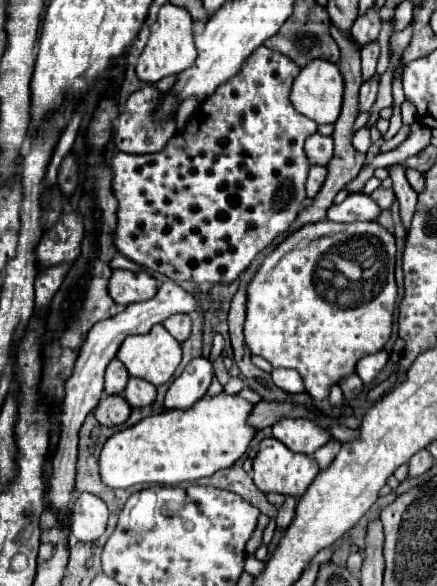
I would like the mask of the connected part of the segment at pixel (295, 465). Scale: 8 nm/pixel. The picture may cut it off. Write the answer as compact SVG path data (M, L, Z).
M264 438L260 442L258 454L254 458L254 484L264 494L278 492L284 496L302 496L306 492L306 488L310 486L310 482L318 476L318 472L320 472L320 468L318 468L318 462L314 456L296 454L296 452L288 450L276 438Z

